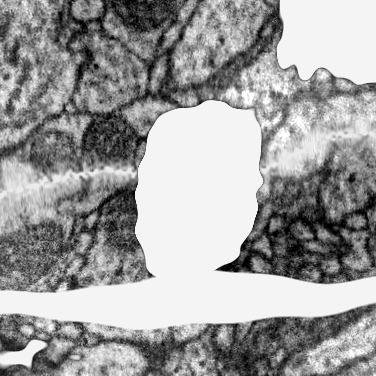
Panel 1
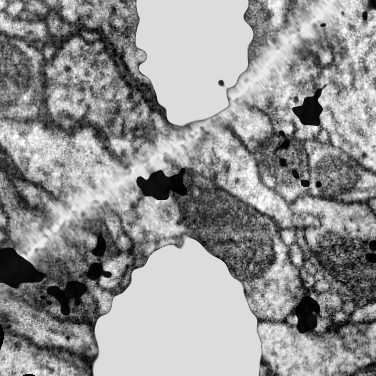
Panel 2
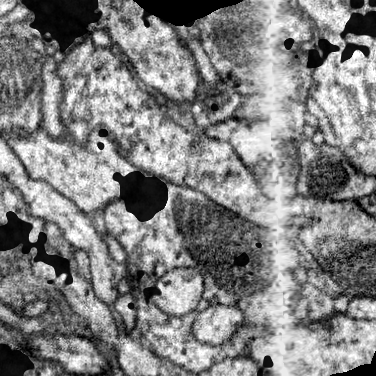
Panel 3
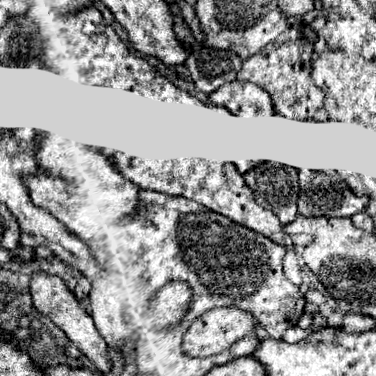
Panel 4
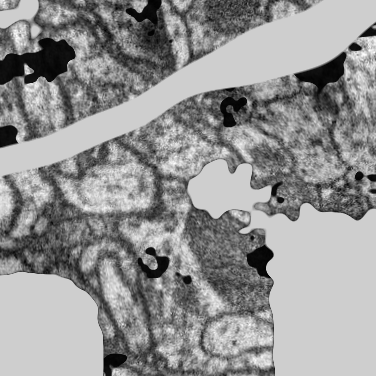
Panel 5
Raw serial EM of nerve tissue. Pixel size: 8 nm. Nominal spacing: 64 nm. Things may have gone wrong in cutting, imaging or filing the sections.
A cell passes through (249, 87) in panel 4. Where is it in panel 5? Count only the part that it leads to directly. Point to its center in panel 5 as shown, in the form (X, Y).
(263, 154)

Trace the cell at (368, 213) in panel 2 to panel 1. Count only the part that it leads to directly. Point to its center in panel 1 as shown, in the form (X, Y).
(22, 239)

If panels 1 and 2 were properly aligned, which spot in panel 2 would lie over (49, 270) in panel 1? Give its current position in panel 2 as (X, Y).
(324, 274)

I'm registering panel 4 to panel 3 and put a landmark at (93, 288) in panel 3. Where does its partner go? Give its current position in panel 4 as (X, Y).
(92, 319)

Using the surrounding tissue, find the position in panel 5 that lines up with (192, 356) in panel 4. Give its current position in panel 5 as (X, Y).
(208, 353)

